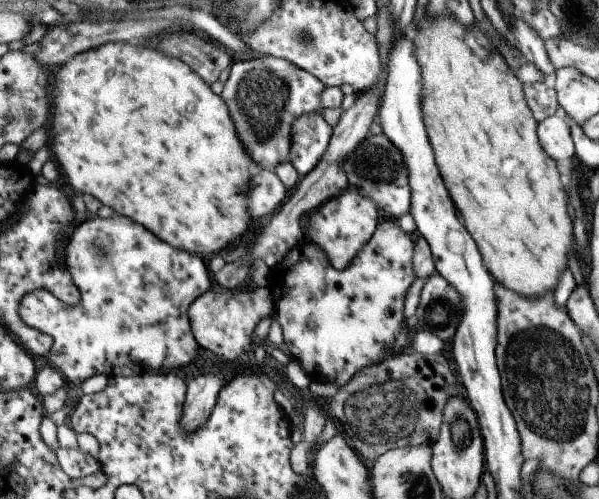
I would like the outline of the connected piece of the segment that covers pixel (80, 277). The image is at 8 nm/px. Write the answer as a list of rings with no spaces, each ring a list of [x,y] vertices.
[[[96,214],[85,215],[78,222],[79,228],[75,229],[67,252],[64,252],[64,262],[71,267],[75,284],[82,291],[81,303],[68,305],[52,292],[39,290],[27,293],[20,304],[23,320],[53,338],[53,346],[47,355],[49,364],[62,370],[67,382],[80,387],[95,375],[132,377],[151,370],[181,368],[191,364],[197,358],[201,345],[191,324],[190,308],[195,300],[216,287],[216,283],[211,282],[214,275],[205,264],[207,259],[173,248],[167,241],[159,240],[150,229],[127,216],[114,214],[100,218]]]

